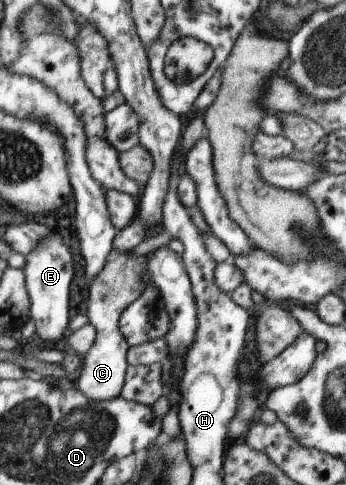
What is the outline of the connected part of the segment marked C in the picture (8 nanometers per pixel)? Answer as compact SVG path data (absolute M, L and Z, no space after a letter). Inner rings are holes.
M111 249L107 265L93 283L90 284L90 297L87 313L90 323L97 329L97 339L93 349L82 357L82 368L78 376L78 388L93 401L117 399L122 395L128 370L129 341L121 331L121 316L127 307L135 303L146 290L143 283L143 265L148 257L135 256L132 251L123 253Z

